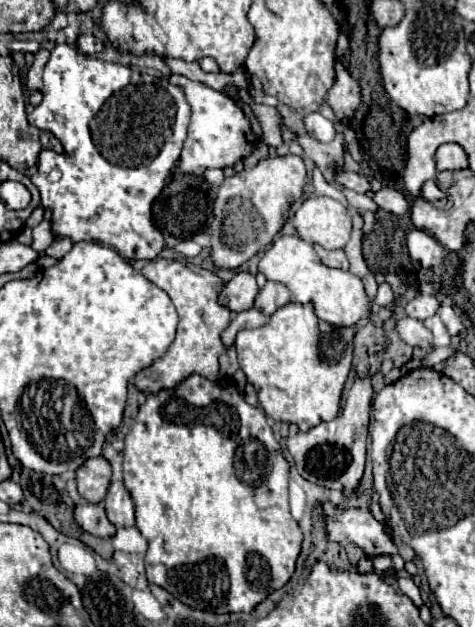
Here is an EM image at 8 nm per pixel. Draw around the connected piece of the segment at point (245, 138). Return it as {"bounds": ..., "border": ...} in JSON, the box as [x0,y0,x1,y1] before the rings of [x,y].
{"bounds":[168,75,254,177],"border":[[[170,75],[168,81],[172,85],[178,85],[184,91],[184,97],[190,105],[190,123],[188,123],[188,137],[184,141],[178,165],[182,173],[198,175],[202,177],[206,169],[218,167],[234,167],[236,161],[248,157],[254,147],[254,135],[248,117],[244,115],[242,107],[228,97],[226,93],[220,93],[216,89],[210,89],[204,83],[190,81],[182,75]]]}

